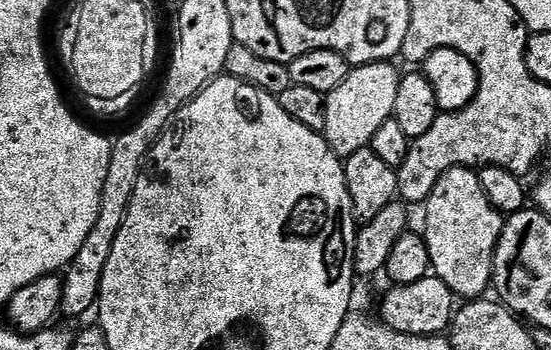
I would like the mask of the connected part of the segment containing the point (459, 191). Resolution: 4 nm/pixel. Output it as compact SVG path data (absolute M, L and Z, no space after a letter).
M472 167L446 171L438 179L438 183L434 183L434 191L430 191L423 209L424 229L422 228L422 236L430 251L431 272L440 277L442 283L446 283L446 287L450 287L450 291L457 298L483 298L487 294L484 292L489 292L492 284L492 264L496 254L496 244L504 230L505 218L490 203L490 199L486 199L486 191L482 191L479 172Z

